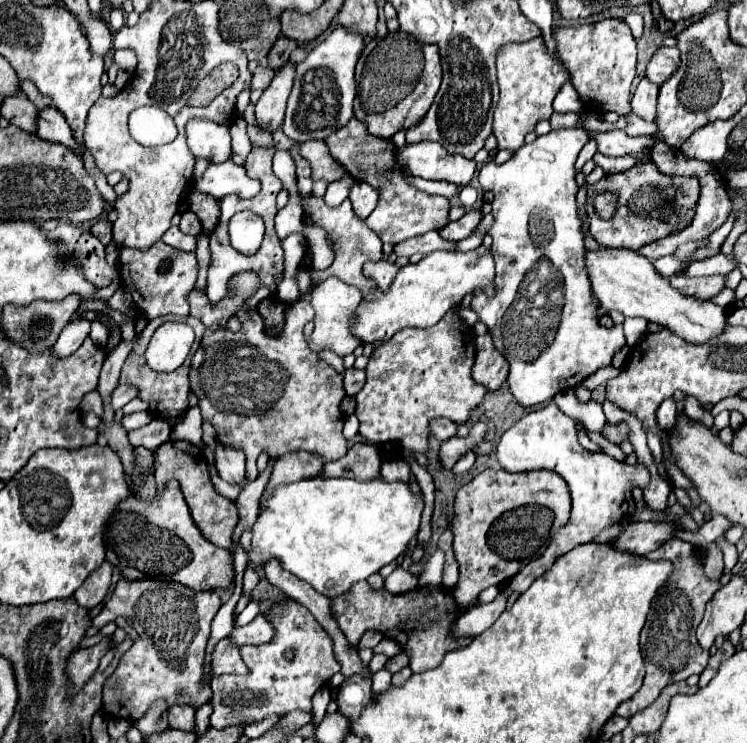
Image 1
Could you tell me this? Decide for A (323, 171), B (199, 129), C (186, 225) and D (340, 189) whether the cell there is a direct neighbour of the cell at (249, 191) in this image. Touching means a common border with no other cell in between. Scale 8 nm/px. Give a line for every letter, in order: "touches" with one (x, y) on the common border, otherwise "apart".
A: apart
B: touches (219, 162)
C: apart
D: apart

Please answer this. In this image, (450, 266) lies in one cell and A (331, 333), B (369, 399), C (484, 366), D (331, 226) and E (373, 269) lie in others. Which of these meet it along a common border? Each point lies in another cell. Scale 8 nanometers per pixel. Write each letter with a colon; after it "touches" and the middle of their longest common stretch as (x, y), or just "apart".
A: touches (354, 323)
B: touches (416, 327)
C: apart
D: touches (370, 293)
E: touches (390, 283)

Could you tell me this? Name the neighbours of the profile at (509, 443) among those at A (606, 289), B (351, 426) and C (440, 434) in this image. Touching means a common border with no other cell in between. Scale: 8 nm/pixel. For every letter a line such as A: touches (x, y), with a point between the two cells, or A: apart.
A: apart
B: apart
C: apart

